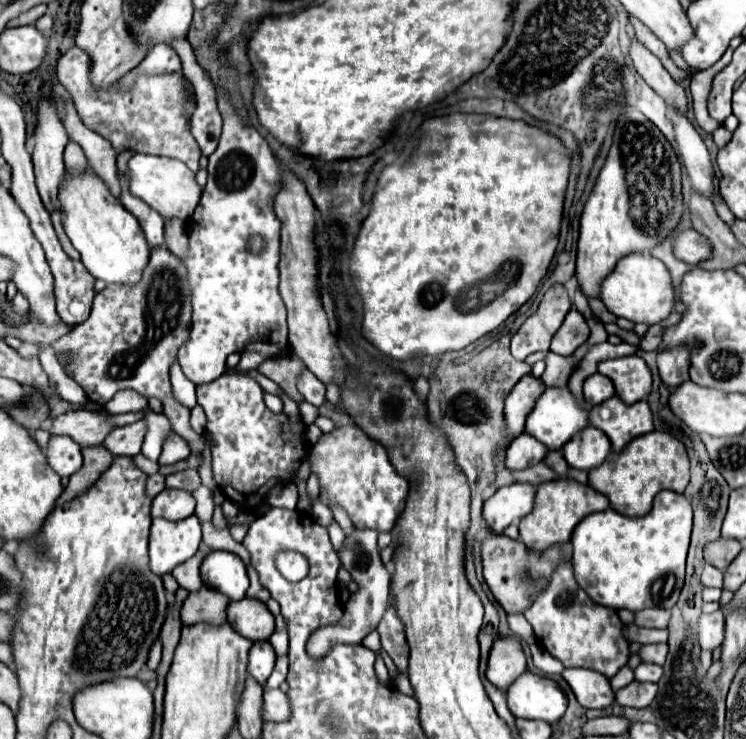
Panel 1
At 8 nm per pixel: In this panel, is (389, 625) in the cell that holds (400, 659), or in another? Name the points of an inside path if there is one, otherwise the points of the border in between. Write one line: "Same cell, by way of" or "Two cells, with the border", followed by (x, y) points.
Same cell, by way of (397, 642)

